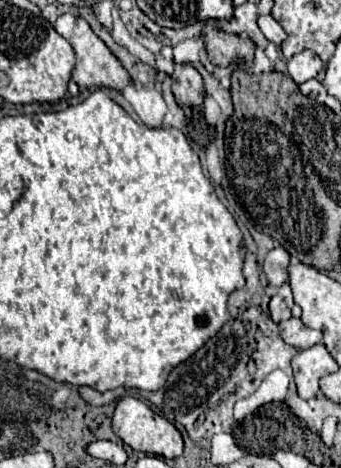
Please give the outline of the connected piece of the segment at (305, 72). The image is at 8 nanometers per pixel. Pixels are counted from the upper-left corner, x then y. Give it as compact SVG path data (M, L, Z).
M301 51L291 57L287 67L289 67L289 75L293 77L295 83L305 83L321 71L323 61L313 51Z

